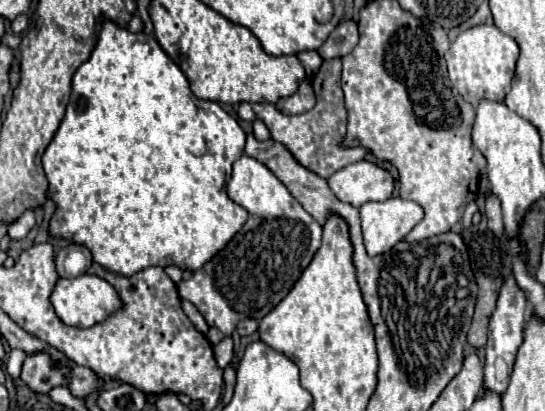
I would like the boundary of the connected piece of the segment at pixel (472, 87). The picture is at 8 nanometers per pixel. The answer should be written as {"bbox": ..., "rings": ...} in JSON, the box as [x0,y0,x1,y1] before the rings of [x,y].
{"bbox":[446,24,518,106],"rings":[[[482,24],[464,30],[446,52],[446,64],[448,64],[448,78],[452,86],[460,92],[460,96],[470,102],[472,106],[478,106],[480,100],[494,100],[502,102],[506,94],[510,92],[510,82],[514,76],[516,60],[518,60],[518,44],[500,32],[494,24]]]}

